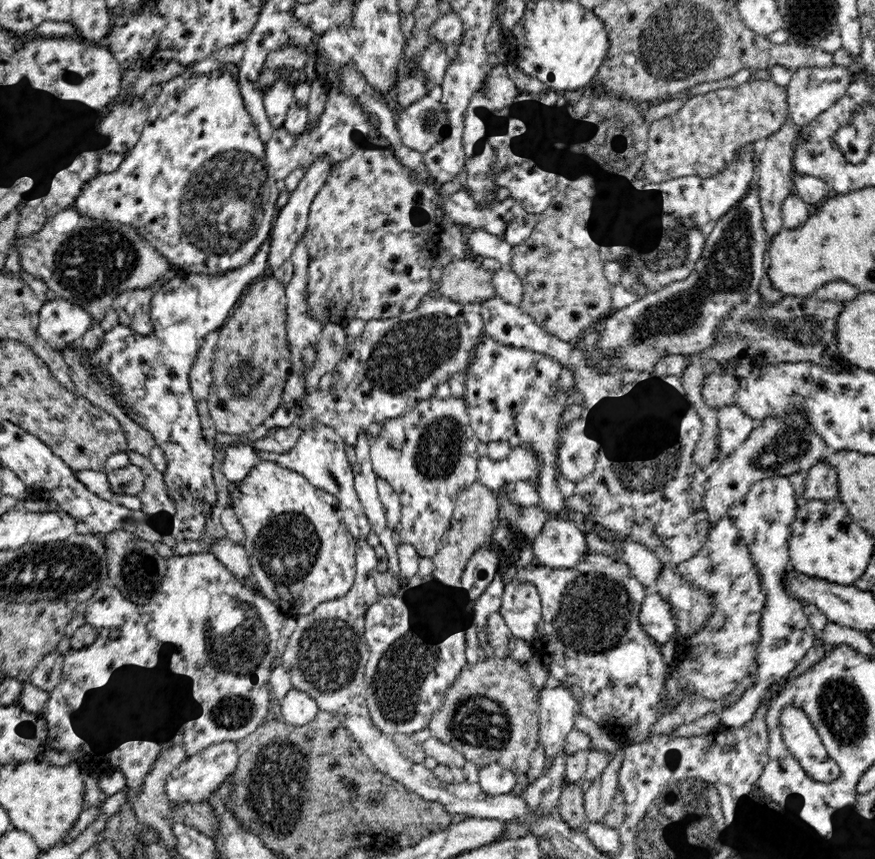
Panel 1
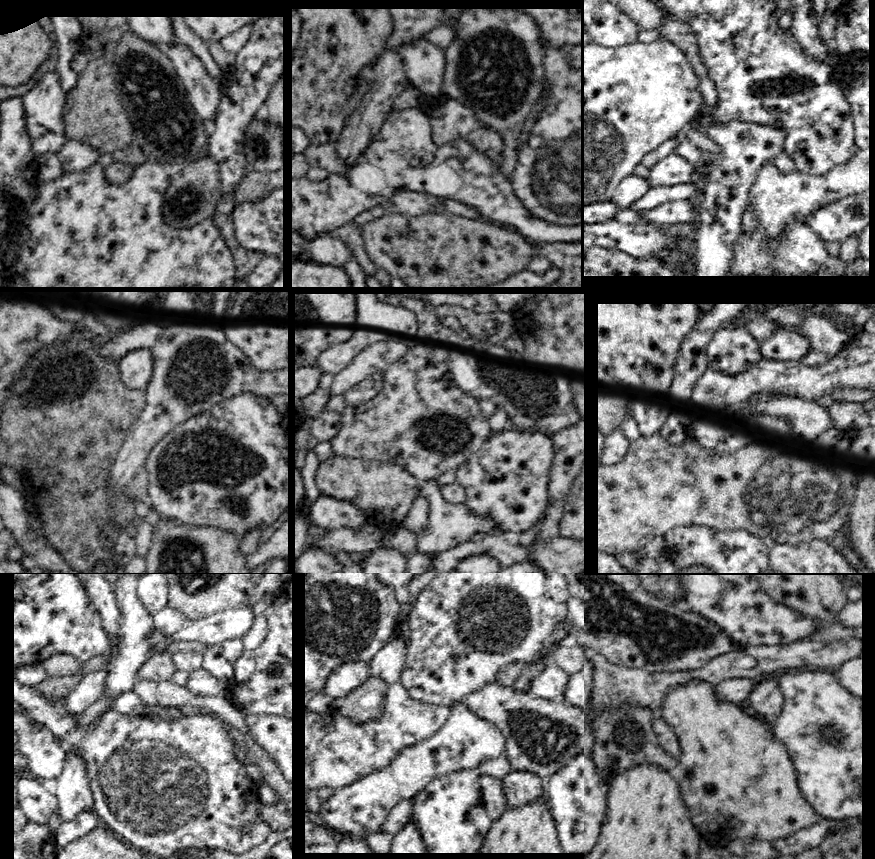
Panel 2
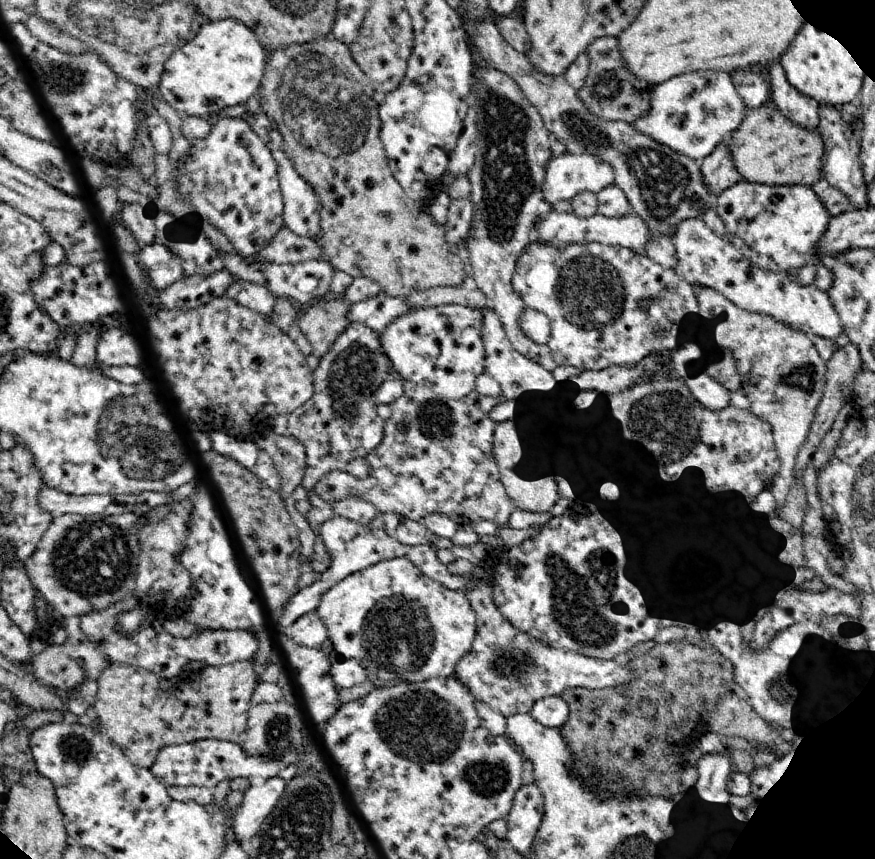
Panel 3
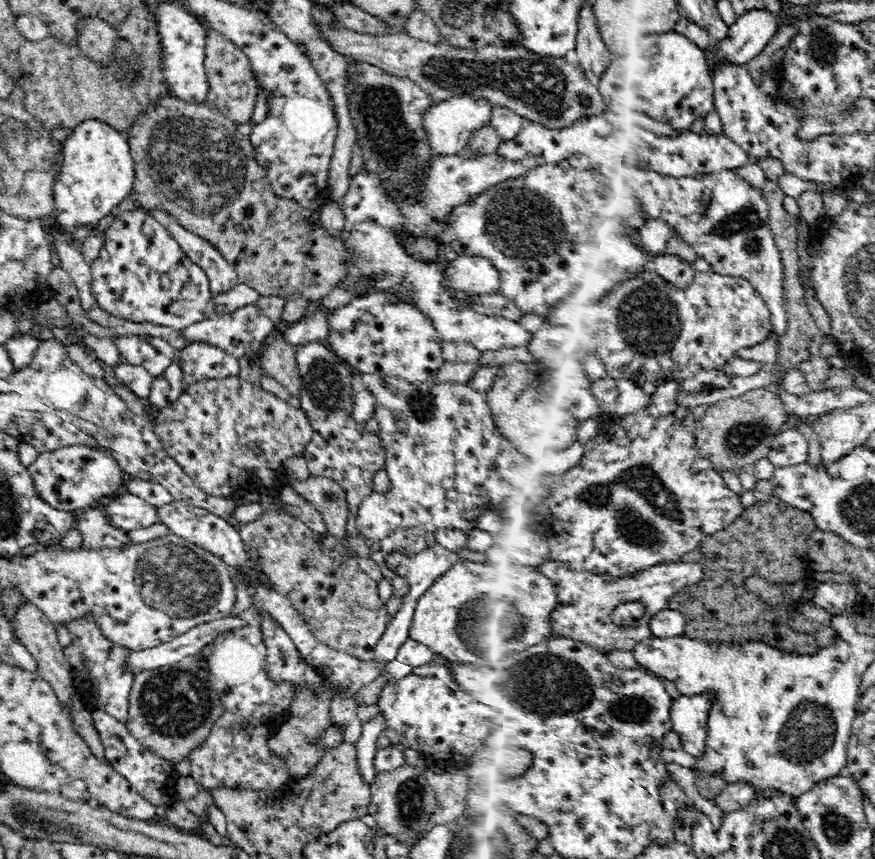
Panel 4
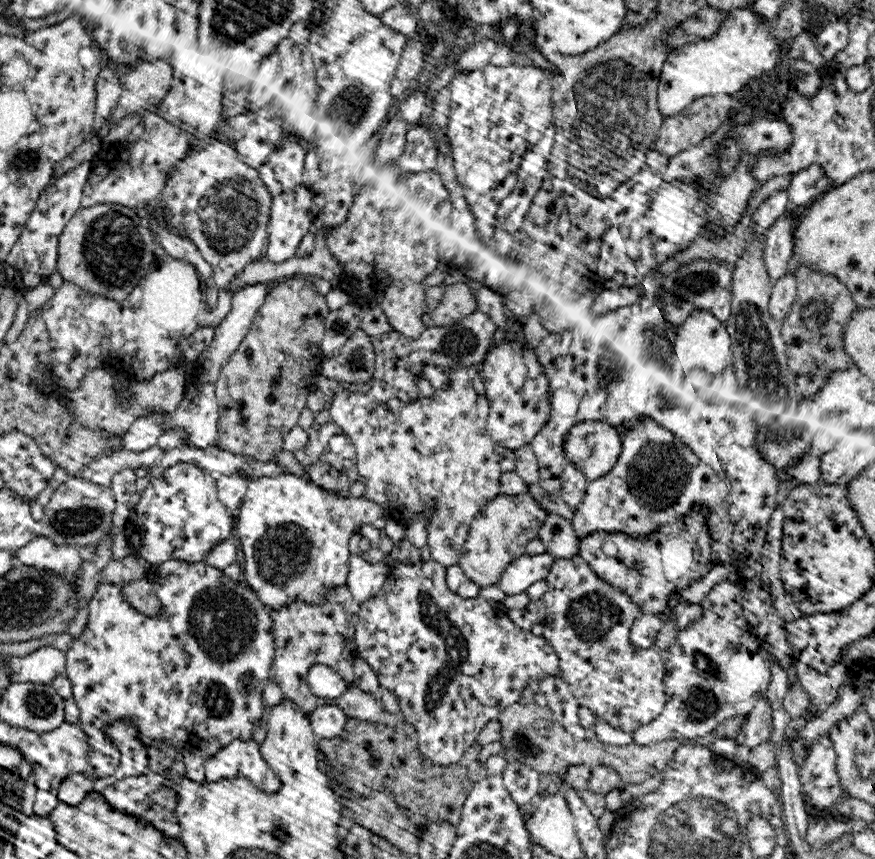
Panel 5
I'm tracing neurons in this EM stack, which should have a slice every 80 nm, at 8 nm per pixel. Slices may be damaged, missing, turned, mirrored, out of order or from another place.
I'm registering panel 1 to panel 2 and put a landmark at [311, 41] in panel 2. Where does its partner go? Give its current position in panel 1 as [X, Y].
[28, 417]

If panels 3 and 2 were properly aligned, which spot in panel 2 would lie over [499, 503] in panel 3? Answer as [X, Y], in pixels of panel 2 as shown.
[347, 447]

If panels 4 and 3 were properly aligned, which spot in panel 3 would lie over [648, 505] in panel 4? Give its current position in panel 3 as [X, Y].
[593, 591]

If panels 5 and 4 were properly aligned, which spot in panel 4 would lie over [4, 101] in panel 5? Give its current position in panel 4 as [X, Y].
[2, 759]

